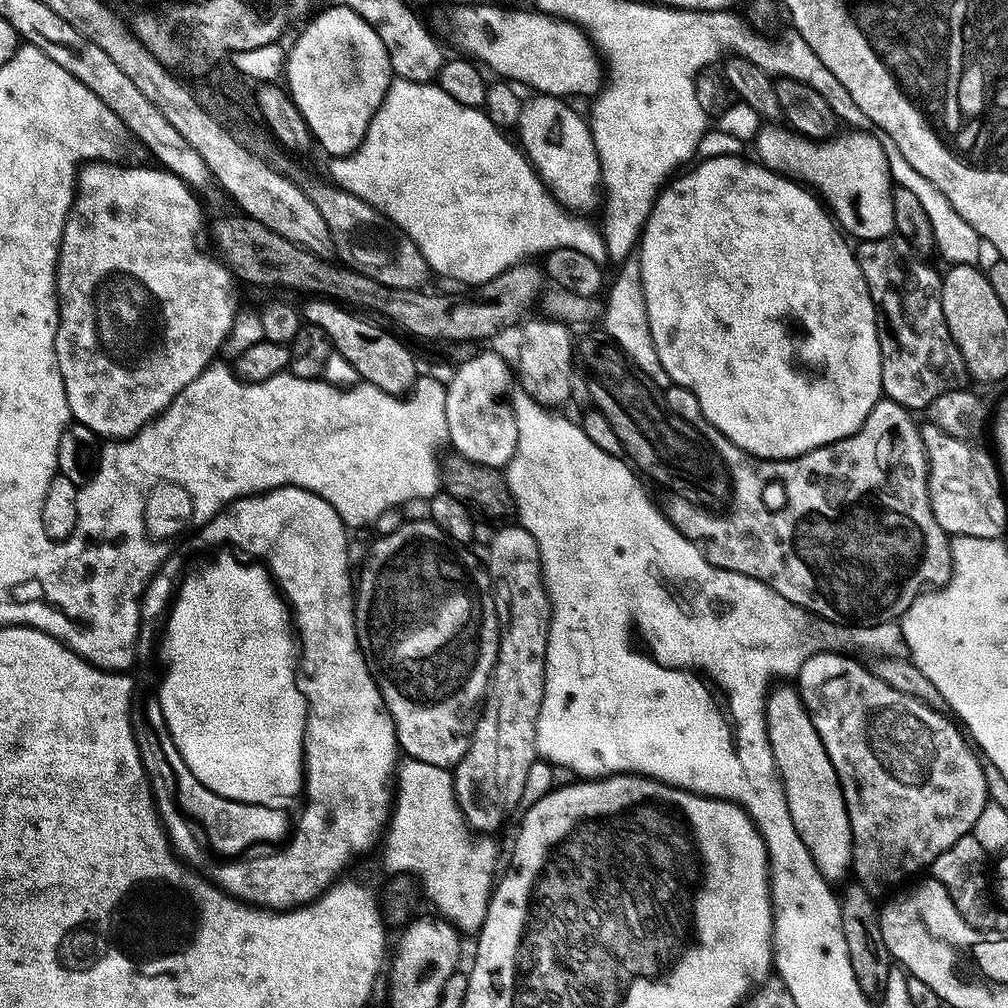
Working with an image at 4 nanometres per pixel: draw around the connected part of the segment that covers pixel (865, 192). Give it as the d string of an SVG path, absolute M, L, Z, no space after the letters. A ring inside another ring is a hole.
M761 127L754 141L755 159L772 172L779 172L781 176L813 189L818 188L819 197L830 209L837 225L844 221L844 210L852 206L852 196L860 196L862 204L868 202L868 198L880 202L892 200L892 171L875 135L868 136L872 134L864 130L848 130L845 136L838 134L819 141L784 128Z

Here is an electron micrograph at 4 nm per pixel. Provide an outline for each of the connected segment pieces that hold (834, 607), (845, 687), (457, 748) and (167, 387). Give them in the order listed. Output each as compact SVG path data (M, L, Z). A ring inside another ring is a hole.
M672 386L667 389L666 399L668 402L668 407L676 413L677 416L681 416L684 421L688 424L693 424L695 428L700 431L700 435L708 441L709 444L715 448L716 453L724 459L724 463L728 466L728 475L732 482L732 494L730 497L730 509L732 508L732 513L729 516L720 516L724 514L716 514L712 520L712 540L716 543L716 556L715 559L718 561L719 567L730 570L731 572L737 572L738 574L746 574L750 578L755 580L760 580L764 584L769 584L774 591L778 594L782 594L782 598L786 598L789 604L795 604L797 608L803 608L804 611L808 614L811 614L813 617L821 616L821 621L833 621L841 622L840 620L857 620L855 623L860 626L867 625L869 622L892 622L897 618L904 615L906 609L915 602L918 597L922 595L925 590L932 590L937 588L944 587L947 584L948 580L952 576L952 541L950 539L949 533L945 532L942 526L938 526L938 518L934 514L932 509L932 495L928 493L928 451L924 448L924 434L921 428L921 425L918 423L916 425L916 420L909 409L903 408L900 404L896 404L893 400L887 398L881 398L879 402L874 406L874 410L870 410L870 414L864 420L864 425L858 429L858 431L853 434L853 436L847 436L844 440L835 440L833 444L827 444L821 448L815 448L809 452L803 452L801 456L795 456L793 460L760 460L757 456L751 456L748 452L743 452L741 448L736 445L734 442L730 442L730 438L726 438L719 432L716 427L704 415L702 410L698 406L698 402L694 398L694 394L690 390L679 386ZM748 478L754 478L756 481L760 482L760 485L756 488L756 505L748 504Z
M821 650L810 658L806 658L806 662L802 662L798 673L798 681L800 680L798 691L810 714L810 722L814 722L814 730L818 730L818 738L822 738L822 746L826 746L826 754L830 754L830 762L834 762L838 782L842 786L842 794L846 798L846 810L852 831L851 871L854 876L856 872L855 879L863 888L870 893L879 894L883 888L888 888L891 884L898 883L899 880L905 879L904 881L907 881L920 874L915 874L915 872L920 872L923 868L925 871L935 862L938 854L942 854L942 850L954 846L954 842L958 842L958 838L971 833L983 808L990 803L986 774L984 773L985 765L982 763L981 757L974 751L973 745L966 739L965 733L947 715L944 717L942 713L935 712L935 707L931 703L924 703L918 697L894 690L893 686L888 686L886 682L882 682L881 679L870 674L870 670L860 660L851 660L850 657L839 656L838 653L839 651L836 650Z
M423 518L424 520L412 520L409 524L404 524L401 528L396 528L393 532L388 532L385 536L380 536L376 541L372 544L372 549L368 552L368 557L364 560L364 565L360 568L360 576L358 572L358 579L354 584L354 615L356 618L356 637L358 638L358 642L360 643L360 649L362 650L362 654L364 655L364 660L368 664L368 669L370 670L370 674L374 678L374 682L378 690L380 691L380 698L384 703L384 709L388 711L390 718L394 726L396 727L396 743L398 745L399 751L403 753L405 757L421 760L422 762L430 762L430 766L438 766L439 768L446 768L449 770L455 769L456 764L459 760L464 757L466 754L466 750L468 749L468 745L472 742L472 731L476 728L477 722L477 712L481 707L484 694L488 690L488 680L492 676L492 667L496 665L496 655L498 654L498 650L500 649L500 623L498 622L498 618L496 617L496 607L494 606L494 598L492 597L492 585L488 583L488 573L486 571L485 565L483 563L480 564L476 561L476 556L469 550L465 545L456 544L453 540L444 533L443 530L437 525L433 524L431 519Z
M88 162L81 167L76 182L76 194L72 202L72 208L68 212L68 220L64 224L64 238L60 241L60 257L56 263L56 298L60 301L60 321L58 322L58 334L56 335L56 357L58 358L58 366L62 370L62 382L66 386L66 398L68 399L68 410L71 419L77 424L86 426L92 432L96 433L100 438L131 438L136 435L140 429L149 424L151 420L155 420L165 408L170 406L172 399L177 396L186 386L190 386L190 382L194 382L194 378L198 378L208 369L209 364L217 359L216 351L219 353L224 347L224 340L230 334L231 324L235 320L238 311L236 304L236 296L232 293L232 284L234 285L234 277L227 267L215 255L207 256L200 249L200 204L196 201L197 193L192 188L184 184L172 172L165 171L160 166L154 168L120 168L116 162Z

